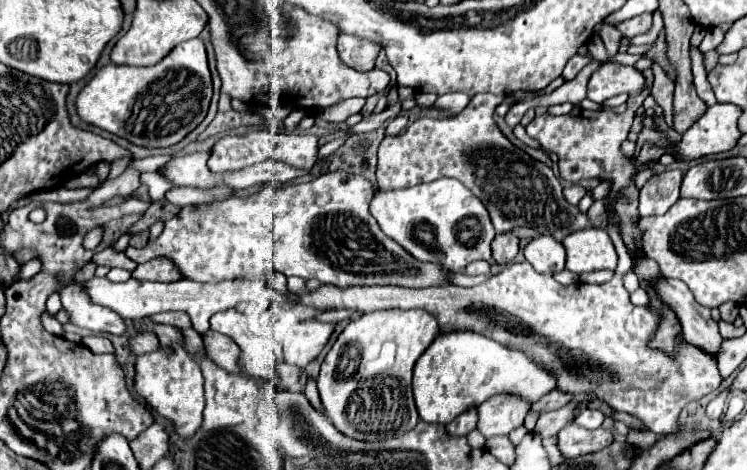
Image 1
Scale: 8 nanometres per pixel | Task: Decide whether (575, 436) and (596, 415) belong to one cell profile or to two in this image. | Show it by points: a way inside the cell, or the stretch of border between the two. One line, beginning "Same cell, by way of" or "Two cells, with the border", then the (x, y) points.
Two cells, with the border (572, 422), (574, 424), (577, 424), (578, 426), (581, 426), (582, 428), (587, 428), (588, 430), (595, 430), (601, 427)

